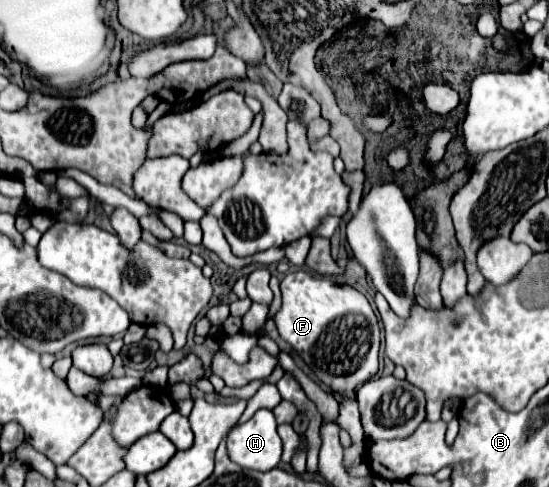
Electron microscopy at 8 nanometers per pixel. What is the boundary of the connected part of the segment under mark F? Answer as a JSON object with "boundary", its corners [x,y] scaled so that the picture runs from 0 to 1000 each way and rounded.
{"boundary":[[[552,552],[523,561],[515,569],[512,602],[515,602],[515,626],[497,647],[505,680],[508,680],[512,696],[523,700],[537,717],[537,725],[563,749],[563,758],[574,762],[581,782],[588,782],[599,799],[625,811],[625,828],[617,832],[617,856],[610,864],[617,877],[632,881],[639,901],[643,901],[643,918],[628,922],[625,947],[658,947],[665,893],[661,893],[658,864],[654,864],[647,795],[672,782],[687,766],[687,721],[690,721],[690,667],[687,667],[687,651],[676,634],[676,622],[650,593],[643,593],[636,585],[614,585],[592,569],[574,569],[570,561],[552,556]]]}

